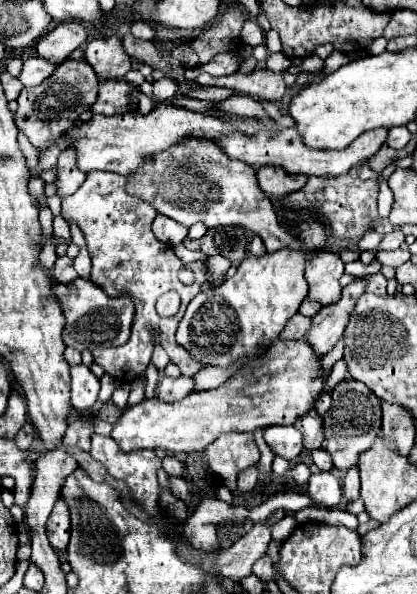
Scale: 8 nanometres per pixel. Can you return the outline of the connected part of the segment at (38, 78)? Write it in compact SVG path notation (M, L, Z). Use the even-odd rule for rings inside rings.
M34 57L34 59L26 59L24 65L22 65L22 73L20 73L20 83L24 87L36 87L40 85L52 71L54 71L56 65L52 63L46 63L44 59L40 57Z

